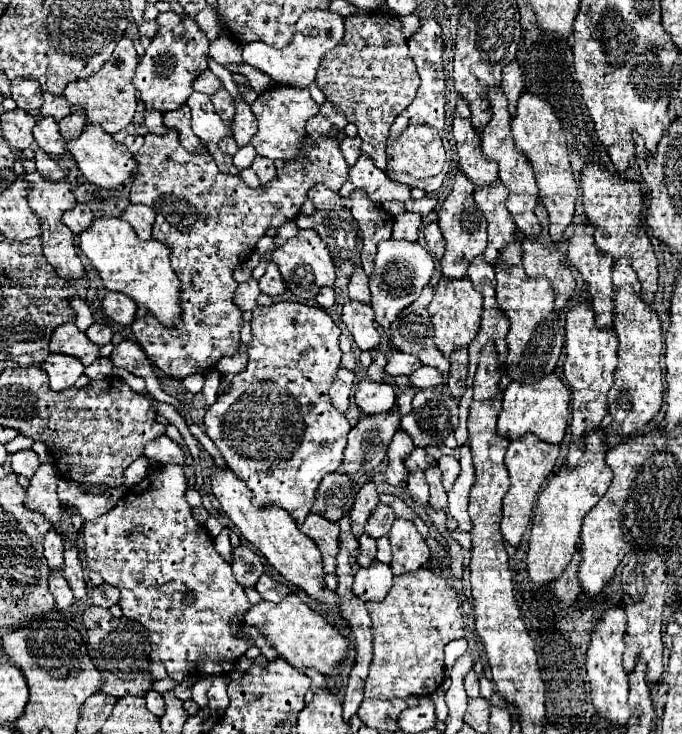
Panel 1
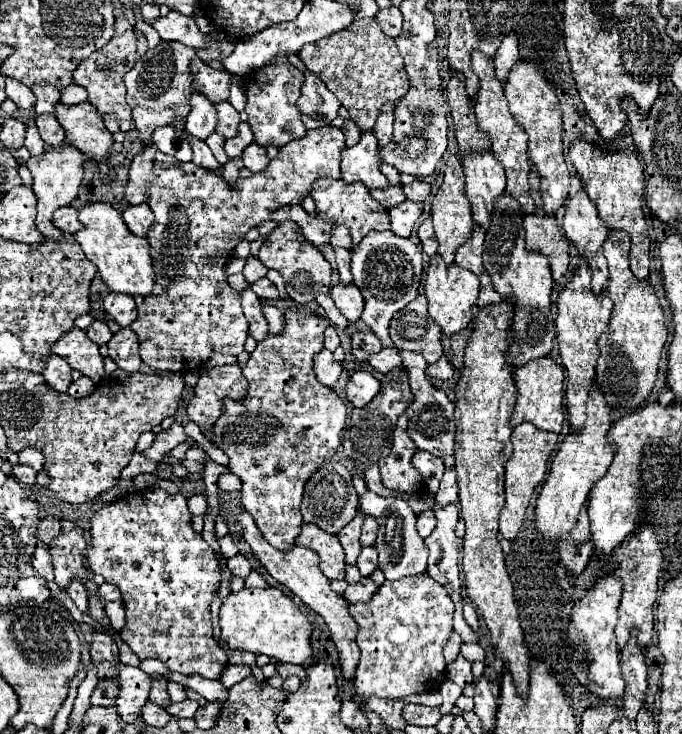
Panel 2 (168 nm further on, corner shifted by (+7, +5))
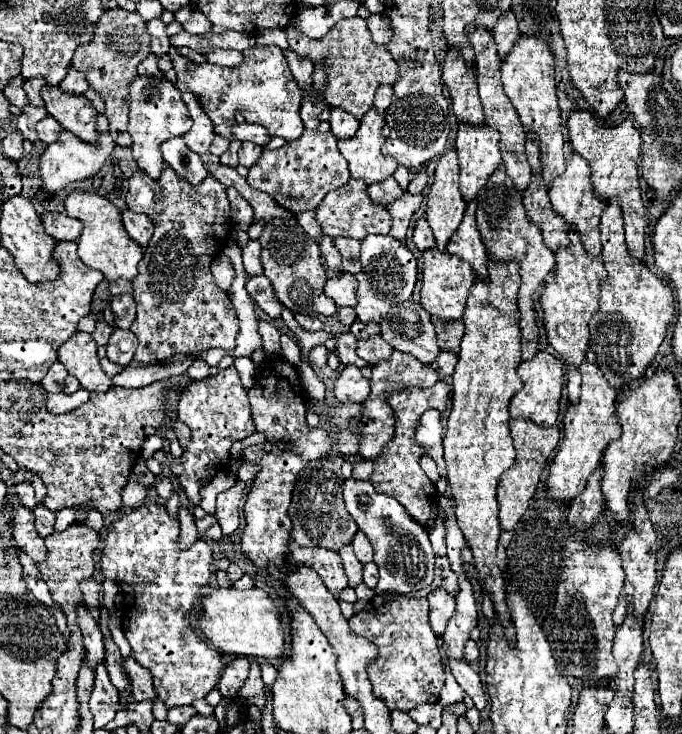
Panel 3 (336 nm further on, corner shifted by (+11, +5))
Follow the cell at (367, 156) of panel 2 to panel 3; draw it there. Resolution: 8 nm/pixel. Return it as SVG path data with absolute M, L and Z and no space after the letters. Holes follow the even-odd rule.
M370 108L362 120L360 128L352 138L338 140L338 150L350 166L352 178L362 178L366 184L380 182L394 174L398 162L392 156L382 156L384 146L384 116Z

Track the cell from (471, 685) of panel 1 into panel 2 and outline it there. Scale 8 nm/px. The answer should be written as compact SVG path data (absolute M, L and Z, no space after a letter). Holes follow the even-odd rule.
M458 656L452 664L446 666L446 678L456 682L460 688L470 686L470 682L472 682L472 664L468 664L462 656Z

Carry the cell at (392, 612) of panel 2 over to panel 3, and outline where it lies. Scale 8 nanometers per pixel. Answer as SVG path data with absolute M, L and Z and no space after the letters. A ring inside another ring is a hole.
M400 594L374 596L368 606L350 618L352 632L368 638L380 650L380 656L370 664L370 680L374 694L380 696L390 710L410 712L418 704L438 702L444 686L444 666L438 652L438 638L430 628L428 600Z

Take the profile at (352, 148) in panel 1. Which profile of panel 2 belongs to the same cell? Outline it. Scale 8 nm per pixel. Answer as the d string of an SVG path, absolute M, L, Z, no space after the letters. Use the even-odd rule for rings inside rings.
M344 120L342 132L344 132L344 136L346 136L346 146L354 146L354 144L360 140L360 136L362 136L360 128L358 128L352 120Z

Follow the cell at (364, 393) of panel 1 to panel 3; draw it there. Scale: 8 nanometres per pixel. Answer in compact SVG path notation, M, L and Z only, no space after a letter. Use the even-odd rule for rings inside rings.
M346 366L336 378L334 394L340 402L364 402L370 394L370 382L362 376L360 368Z

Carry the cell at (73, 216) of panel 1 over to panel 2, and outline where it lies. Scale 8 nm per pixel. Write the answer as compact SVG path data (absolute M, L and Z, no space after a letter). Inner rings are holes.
M62 206L54 212L52 216L52 224L56 228L60 228L66 234L76 234L80 228L84 228L84 224L78 220L78 210L74 206Z

